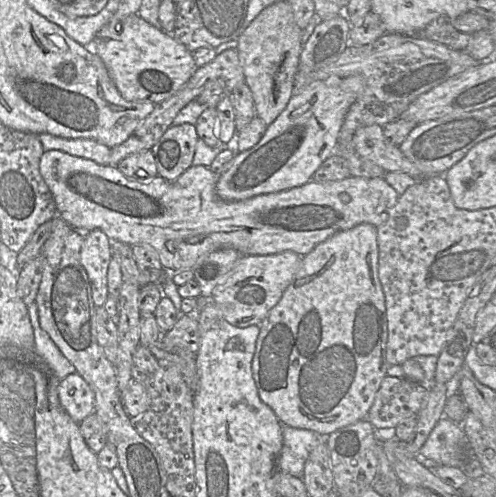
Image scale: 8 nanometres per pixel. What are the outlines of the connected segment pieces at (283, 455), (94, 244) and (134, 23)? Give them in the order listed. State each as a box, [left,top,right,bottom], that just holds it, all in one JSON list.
[[279,425,327,478],[80,230,112,307],[84,14,199,104]]

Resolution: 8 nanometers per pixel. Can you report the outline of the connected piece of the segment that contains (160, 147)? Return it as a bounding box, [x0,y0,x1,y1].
[151,124,198,179]

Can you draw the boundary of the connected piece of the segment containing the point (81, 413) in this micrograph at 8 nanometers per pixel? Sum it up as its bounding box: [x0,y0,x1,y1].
[58,372,95,424]

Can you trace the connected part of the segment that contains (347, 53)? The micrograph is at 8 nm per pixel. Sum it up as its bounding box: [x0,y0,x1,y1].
[293,33,480,178]

